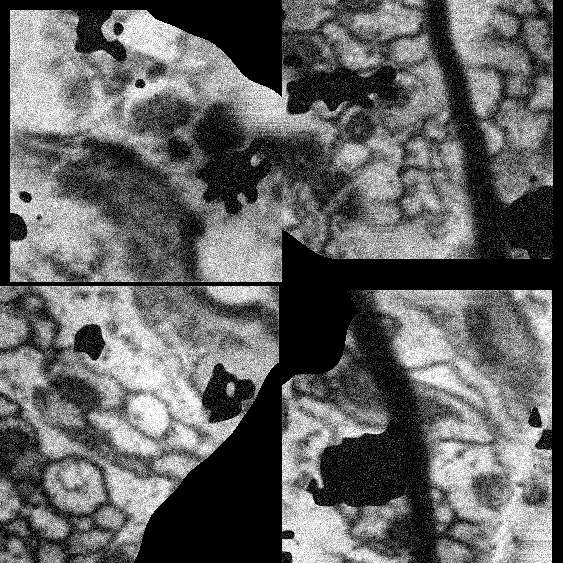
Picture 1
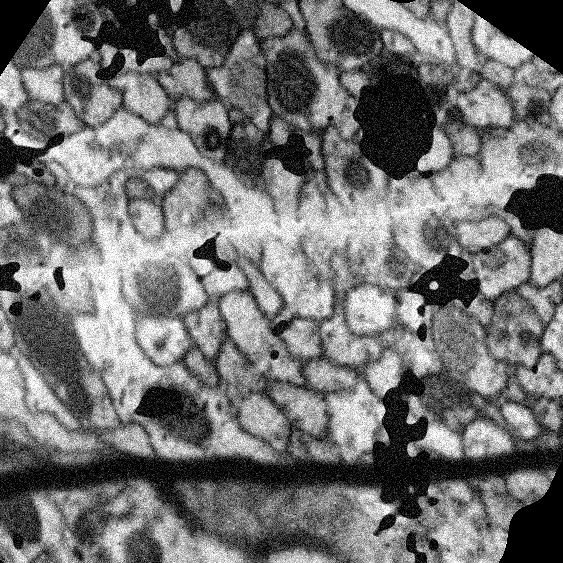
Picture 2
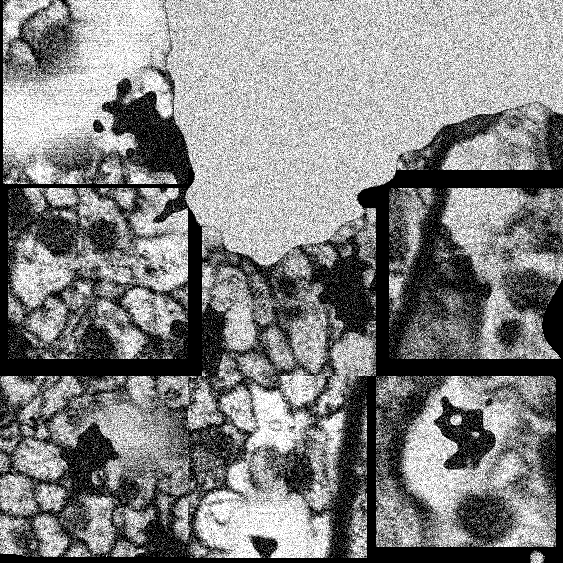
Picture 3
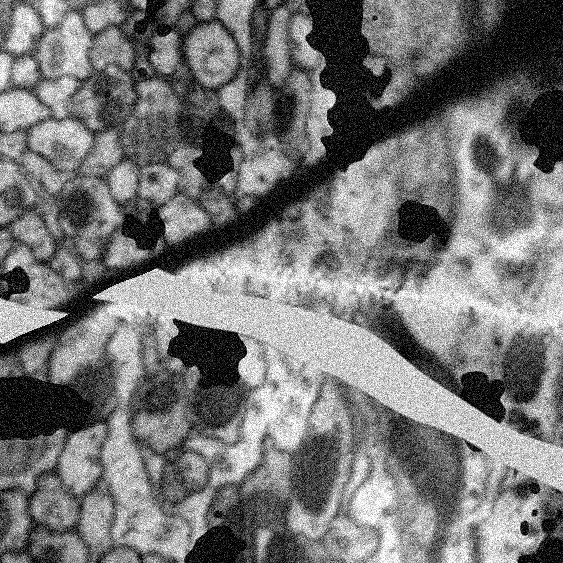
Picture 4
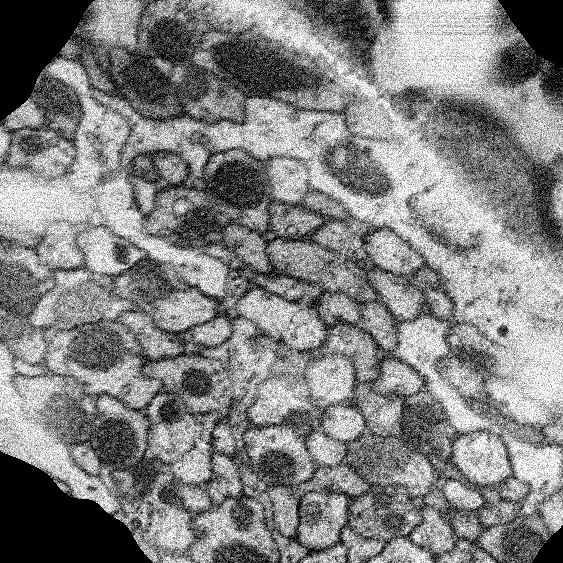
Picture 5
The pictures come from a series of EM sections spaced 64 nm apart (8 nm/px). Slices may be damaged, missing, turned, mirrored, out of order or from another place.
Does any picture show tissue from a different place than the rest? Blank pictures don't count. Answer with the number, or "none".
none

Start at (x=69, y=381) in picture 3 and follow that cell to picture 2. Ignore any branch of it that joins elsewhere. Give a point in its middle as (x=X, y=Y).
(x=484, y=233)

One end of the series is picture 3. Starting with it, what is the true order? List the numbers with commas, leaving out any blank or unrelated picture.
3, 4, 1, 5, 2

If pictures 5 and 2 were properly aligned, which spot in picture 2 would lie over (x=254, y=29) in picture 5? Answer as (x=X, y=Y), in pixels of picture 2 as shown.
(x=16, y=349)

